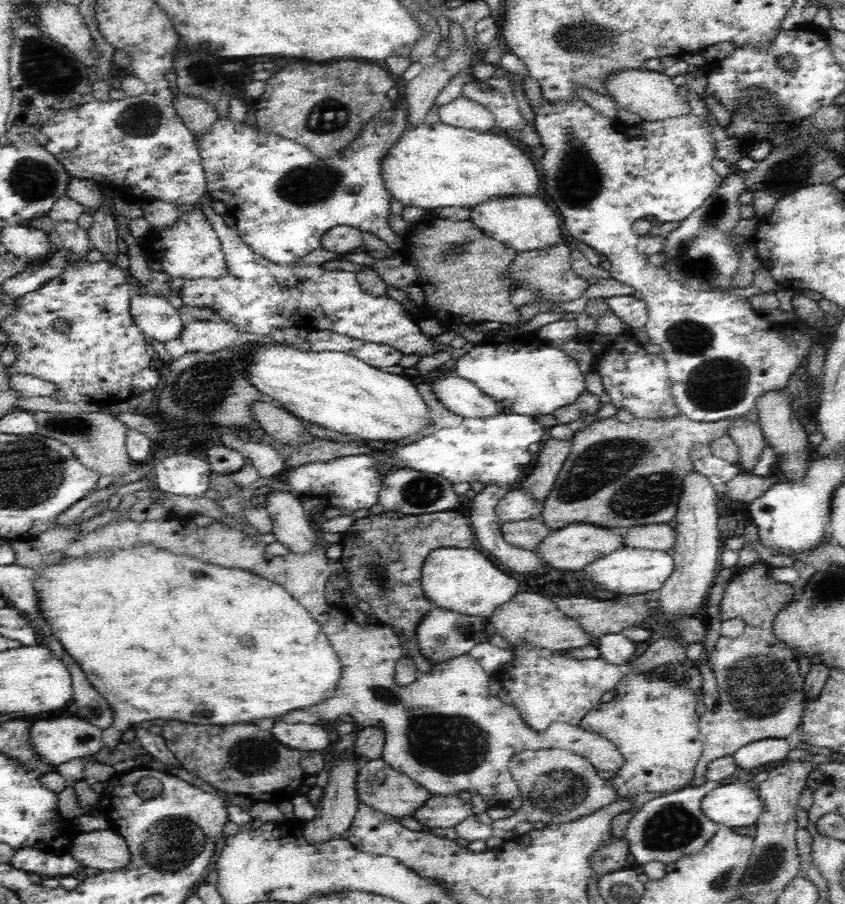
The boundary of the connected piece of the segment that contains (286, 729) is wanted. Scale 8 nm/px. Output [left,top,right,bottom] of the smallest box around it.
[272,722,330,751]

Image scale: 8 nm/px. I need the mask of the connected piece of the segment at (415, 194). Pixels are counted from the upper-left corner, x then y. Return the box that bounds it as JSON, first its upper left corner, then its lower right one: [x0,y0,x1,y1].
[379,121,541,210]

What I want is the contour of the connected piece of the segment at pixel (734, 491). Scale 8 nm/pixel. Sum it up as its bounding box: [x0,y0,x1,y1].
[723,472,780,502]

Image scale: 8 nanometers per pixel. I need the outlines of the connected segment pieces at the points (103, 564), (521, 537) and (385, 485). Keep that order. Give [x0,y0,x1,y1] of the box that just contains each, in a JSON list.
[[31,541,341,747],[500,518,552,551],[377,467,460,516]]

